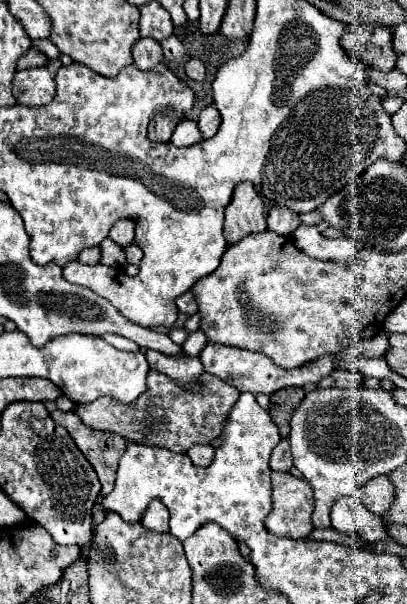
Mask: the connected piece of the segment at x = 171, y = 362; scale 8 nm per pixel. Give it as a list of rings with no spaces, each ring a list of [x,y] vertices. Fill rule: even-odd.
[[[146,351],[146,359],[150,369],[168,375],[178,387],[188,389],[192,393],[200,390],[200,375],[204,373],[204,367],[198,357],[168,357],[160,355],[158,351]]]

